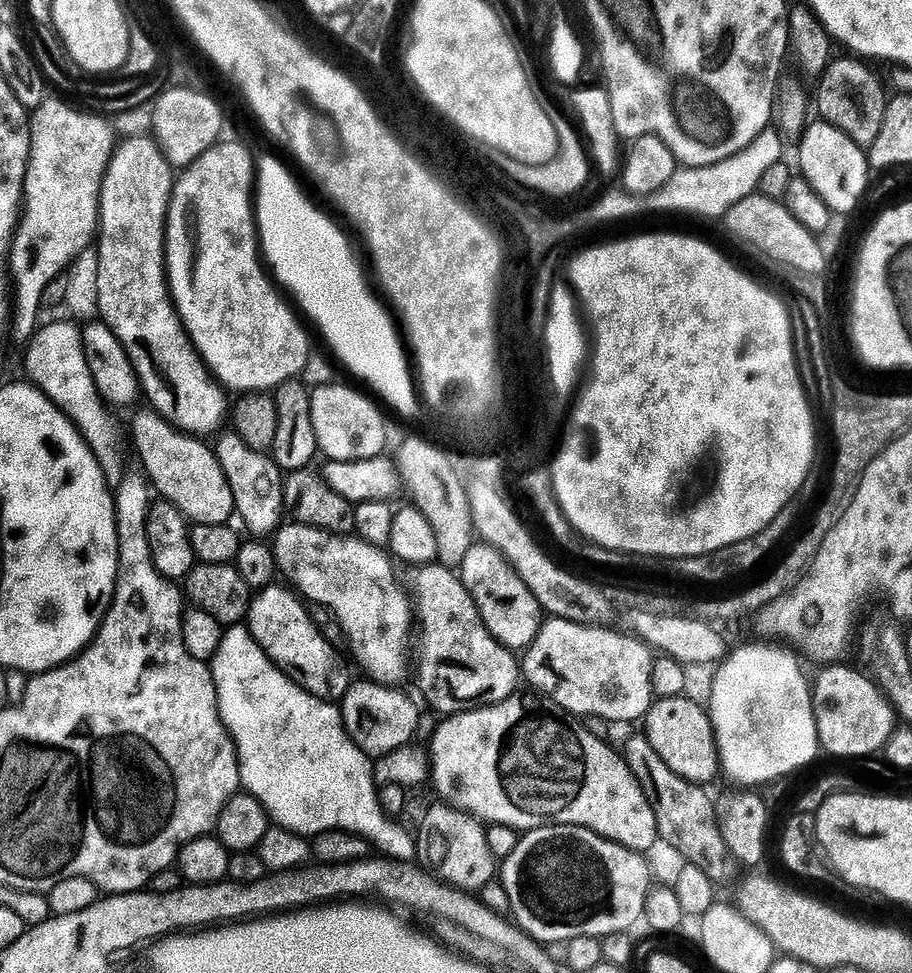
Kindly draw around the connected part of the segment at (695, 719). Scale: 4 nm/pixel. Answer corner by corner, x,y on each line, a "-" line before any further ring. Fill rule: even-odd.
687,695
657,699
646,717
646,735
654,750
674,774
692,784
708,786
721,771
720,749
717,747
712,718
705,705
695,704

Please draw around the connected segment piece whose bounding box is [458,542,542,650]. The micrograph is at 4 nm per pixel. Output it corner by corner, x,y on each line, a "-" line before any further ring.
485,542
473,543
470,554
466,554
466,562
462,562
458,569
458,575
468,587
468,594
474,598
493,638
505,648
527,650
540,629
542,609
507,557

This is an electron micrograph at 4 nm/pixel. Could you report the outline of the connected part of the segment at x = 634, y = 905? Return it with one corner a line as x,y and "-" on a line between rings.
546,824
542,828
534,828
525,831
519,837
514,846
514,850
509,856
503,857
502,860
502,881
505,886
506,894
509,895
510,912
514,917
515,923
521,930
528,933
536,941
544,946
550,944
563,945
569,940
578,938
579,936
598,936
605,937
610,934
618,934
619,932
628,934
633,930
632,927
636,923
641,923
644,920
644,907
646,906
646,898
648,893
654,887
654,875
648,866
648,861
641,853
632,852
629,848
624,848
621,844
616,844
612,840
602,838
594,830
583,828
582,826
574,826
573,824

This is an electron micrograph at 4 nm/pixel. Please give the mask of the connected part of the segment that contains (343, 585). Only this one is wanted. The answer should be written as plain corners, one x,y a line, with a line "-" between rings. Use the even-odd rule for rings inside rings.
295,522
289,524
289,528
281,527
274,536
276,560
283,575
293,580
295,591
305,601
321,604
336,615
352,651
351,659
354,664
356,659
367,679
388,688
404,686
408,675
414,672
414,634
408,631
408,609
414,606
414,600
404,593
396,577
393,557
355,534
323,532

